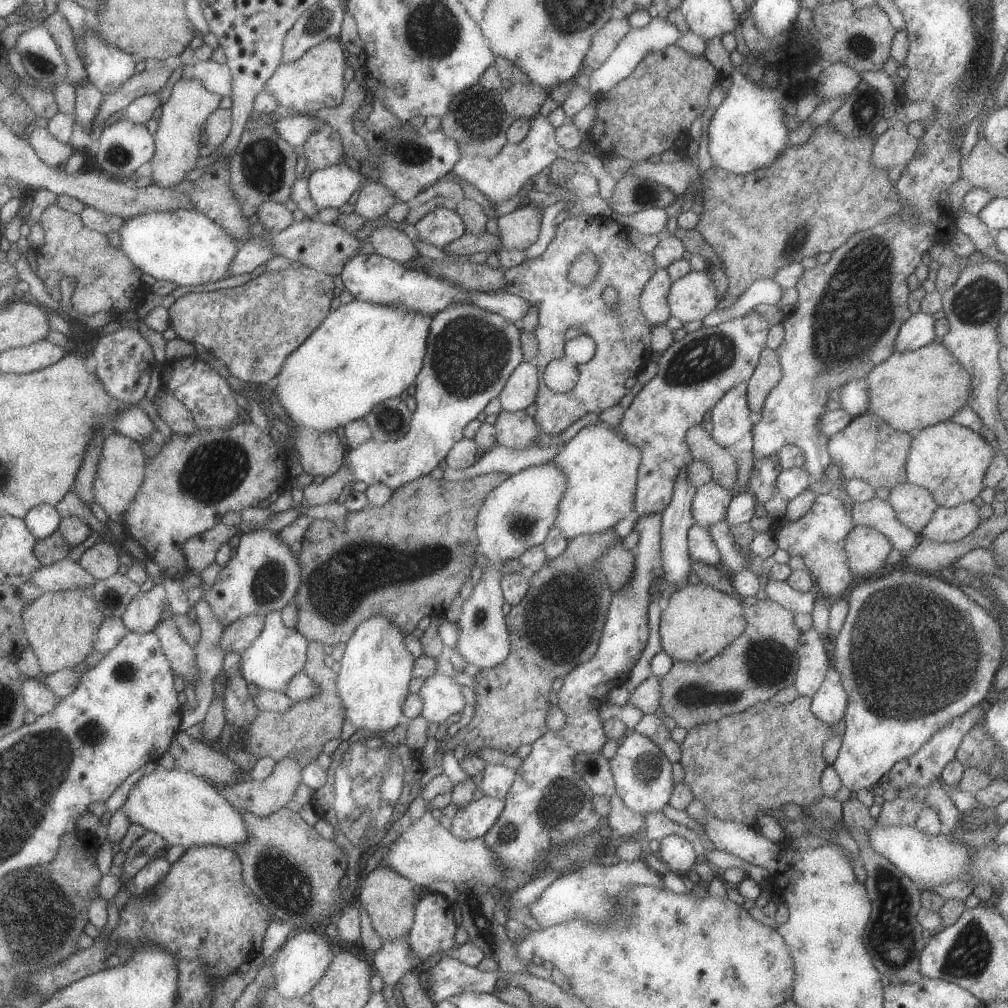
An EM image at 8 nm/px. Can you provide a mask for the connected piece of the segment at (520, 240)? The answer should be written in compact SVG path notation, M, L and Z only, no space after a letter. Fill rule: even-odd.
M532 200L515 205L515 210L496 217L498 238L502 249L525 251L536 240L542 212Z

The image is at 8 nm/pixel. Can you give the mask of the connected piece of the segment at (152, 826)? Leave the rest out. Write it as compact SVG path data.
M158 766L150 774L143 775L131 788L123 807L130 823L141 825L145 831L158 835L170 848L174 845L189 847L222 847L235 852L238 845L248 842L248 831L244 826L240 812L231 807L221 796L219 787L210 784L202 777L194 776L185 770L165 770Z

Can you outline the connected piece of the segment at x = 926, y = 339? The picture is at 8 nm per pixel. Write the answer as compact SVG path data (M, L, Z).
M920 311L911 313L898 329L894 351L897 353L913 351L931 343L936 336L935 318Z

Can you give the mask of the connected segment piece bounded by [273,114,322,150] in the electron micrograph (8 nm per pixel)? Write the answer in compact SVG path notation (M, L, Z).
M310 114L282 117L273 124L275 131L293 148L299 150L305 140L322 128L322 121Z

